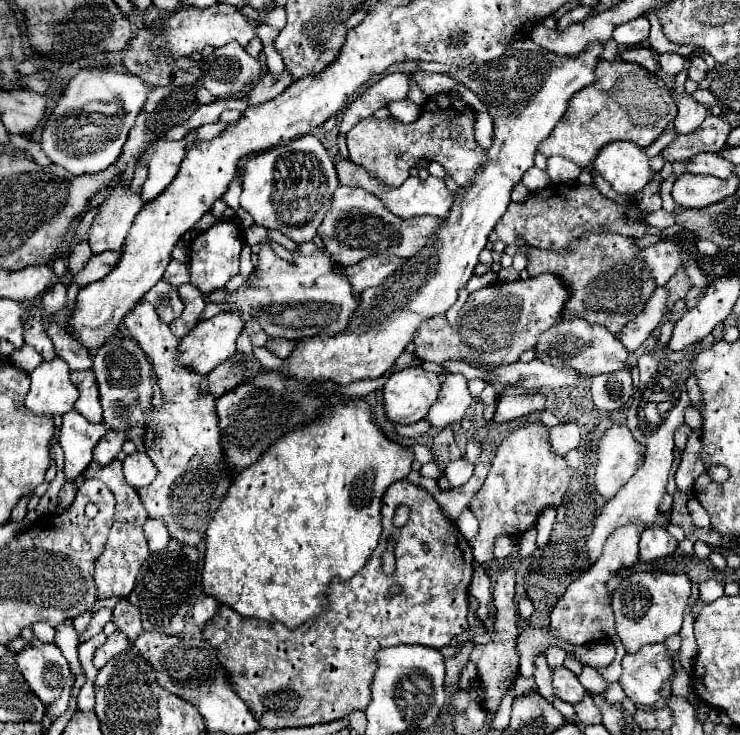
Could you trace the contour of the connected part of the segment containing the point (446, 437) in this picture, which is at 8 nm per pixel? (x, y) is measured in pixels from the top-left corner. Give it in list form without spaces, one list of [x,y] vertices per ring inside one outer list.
[[[443,429],[441,433],[435,435],[431,453],[433,453],[433,461],[435,461],[435,465],[439,465],[441,471],[449,465],[449,461],[459,459],[459,457],[463,455],[463,453],[459,451],[459,447],[455,445],[453,431],[451,431],[451,429]]]

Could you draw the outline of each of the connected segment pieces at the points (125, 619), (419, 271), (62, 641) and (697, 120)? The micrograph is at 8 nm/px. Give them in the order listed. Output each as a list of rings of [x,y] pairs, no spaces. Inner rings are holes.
[[[123,599],[123,601],[119,601],[115,605],[113,623],[117,625],[117,631],[121,631],[121,633],[125,633],[129,637],[129,643],[137,641],[139,633],[143,633],[139,609],[135,605],[131,605],[127,599]]]
[[[521,39],[515,41],[499,59],[493,59],[489,63],[473,63],[453,73],[453,77],[459,83],[467,85],[485,105],[489,105],[489,115],[495,121],[493,145],[487,149],[489,163],[479,173],[475,173],[467,189],[455,195],[455,207],[445,219],[445,225],[441,225],[437,235],[431,237],[431,243],[425,249],[421,249],[421,253],[411,257],[401,271],[387,277],[381,285],[369,287],[361,293],[361,305],[353,313],[347,329],[329,337],[315,335],[301,341],[301,345],[287,357],[287,365],[281,371],[289,371],[295,379],[307,383],[315,379],[323,379],[323,381],[331,379],[339,385],[349,385],[361,379],[377,379],[383,373],[387,373],[393,361],[413,341],[417,329],[427,319],[445,315],[449,307],[457,301],[459,289],[463,289],[473,277],[473,269],[479,263],[477,257],[487,243],[487,235],[493,231],[495,223],[501,219],[501,215],[507,211],[507,205],[511,203],[511,189],[519,183],[521,175],[533,165],[537,145],[545,141],[553,131],[553,127],[563,119],[569,105],[567,101],[577,91],[581,91],[583,87],[595,81],[595,67],[601,59],[601,53],[603,53],[601,41],[597,41],[597,45],[589,45],[589,49],[585,49],[585,53],[579,53],[577,57],[557,57],[557,53],[549,53],[547,49],[537,47],[531,39]]]
[[[65,621],[63,625],[57,627],[55,645],[63,651],[65,659],[69,661],[71,673],[73,673],[73,677],[77,679],[77,677],[83,673],[83,669],[81,669],[81,663],[79,663],[79,659],[77,659],[77,633],[75,633],[71,621]]]
[[[671,87],[671,97],[675,99],[677,103],[677,117],[675,117],[675,131],[677,133],[691,133],[695,131],[703,119],[707,117],[707,109],[697,103],[691,95],[677,95],[675,93],[675,87]]]

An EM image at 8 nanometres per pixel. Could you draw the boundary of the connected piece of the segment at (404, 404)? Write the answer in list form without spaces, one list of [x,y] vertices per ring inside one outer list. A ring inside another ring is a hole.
[[[409,367],[397,373],[391,373],[387,383],[383,385],[383,407],[391,421],[409,425],[419,419],[423,419],[431,407],[431,403],[437,399],[437,393],[441,389],[441,381],[435,373],[427,373],[421,367]]]

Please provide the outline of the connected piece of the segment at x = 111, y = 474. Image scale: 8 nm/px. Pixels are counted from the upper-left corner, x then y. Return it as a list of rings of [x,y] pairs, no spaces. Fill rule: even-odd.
[[[115,459],[113,463],[109,463],[105,467],[97,465],[97,463],[91,463],[83,472],[82,477],[85,480],[92,477],[101,479],[111,489],[111,493],[115,495],[115,501],[117,501],[117,505],[115,505],[115,521],[113,521],[111,533],[109,533],[109,539],[107,539],[105,551],[101,553],[101,557],[95,563],[97,597],[99,599],[107,599],[107,597],[115,597],[115,595],[127,597],[135,587],[135,579],[137,579],[137,573],[139,573],[143,561],[149,557],[147,541],[145,541],[145,535],[143,535],[143,523],[147,521],[147,513],[145,513],[143,505],[139,501],[137,489],[131,487],[123,477],[121,461]]]

